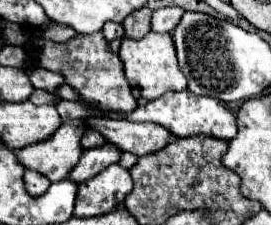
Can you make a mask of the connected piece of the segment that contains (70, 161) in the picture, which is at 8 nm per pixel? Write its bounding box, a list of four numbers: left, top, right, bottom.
[16,121,84,181]

